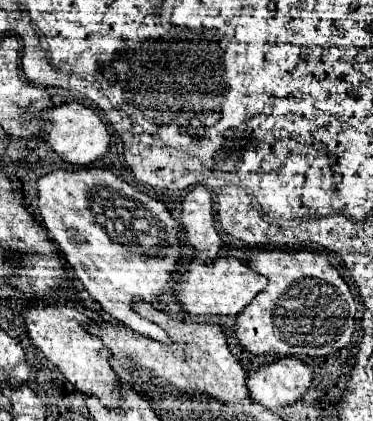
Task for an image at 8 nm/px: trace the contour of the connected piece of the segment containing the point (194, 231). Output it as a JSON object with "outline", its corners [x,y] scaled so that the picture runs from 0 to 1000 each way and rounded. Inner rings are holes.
{"outline":[[[525,439],[499,458],[488,477],[483,530],[499,549],[499,568],[509,582],[558,599],[566,618],[584,610],[595,568],[574,530],[574,468],[552,444]]]}

